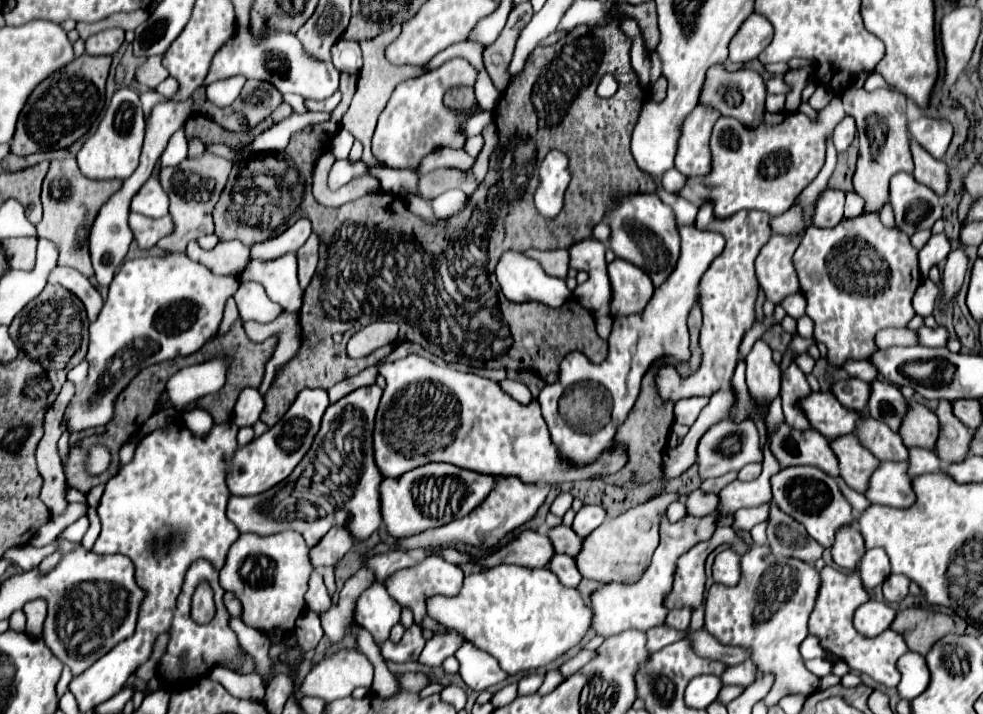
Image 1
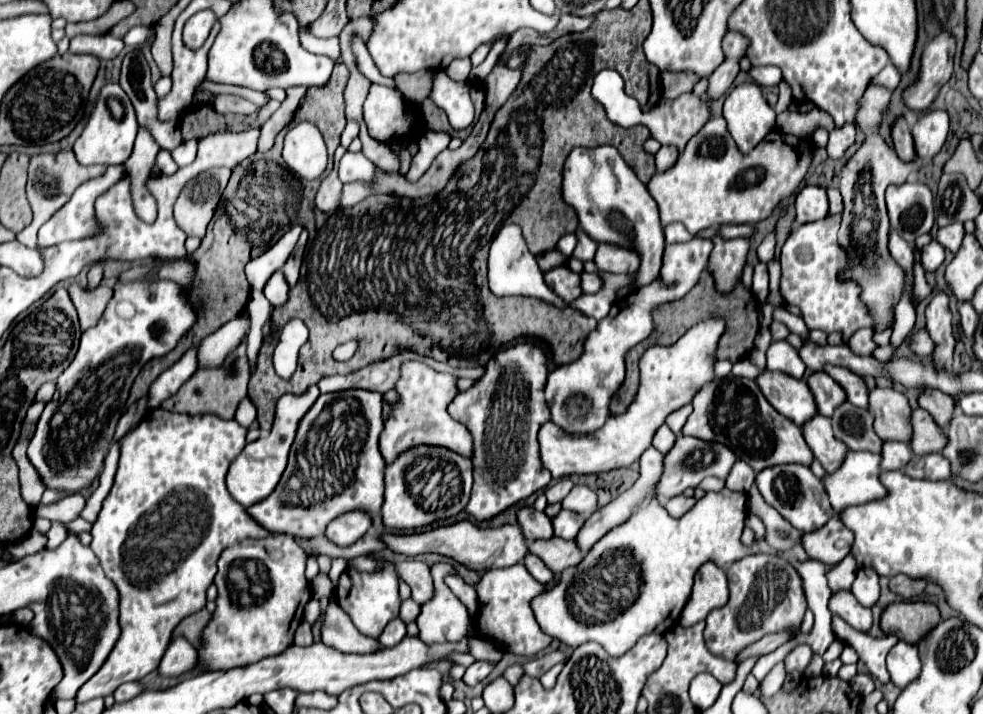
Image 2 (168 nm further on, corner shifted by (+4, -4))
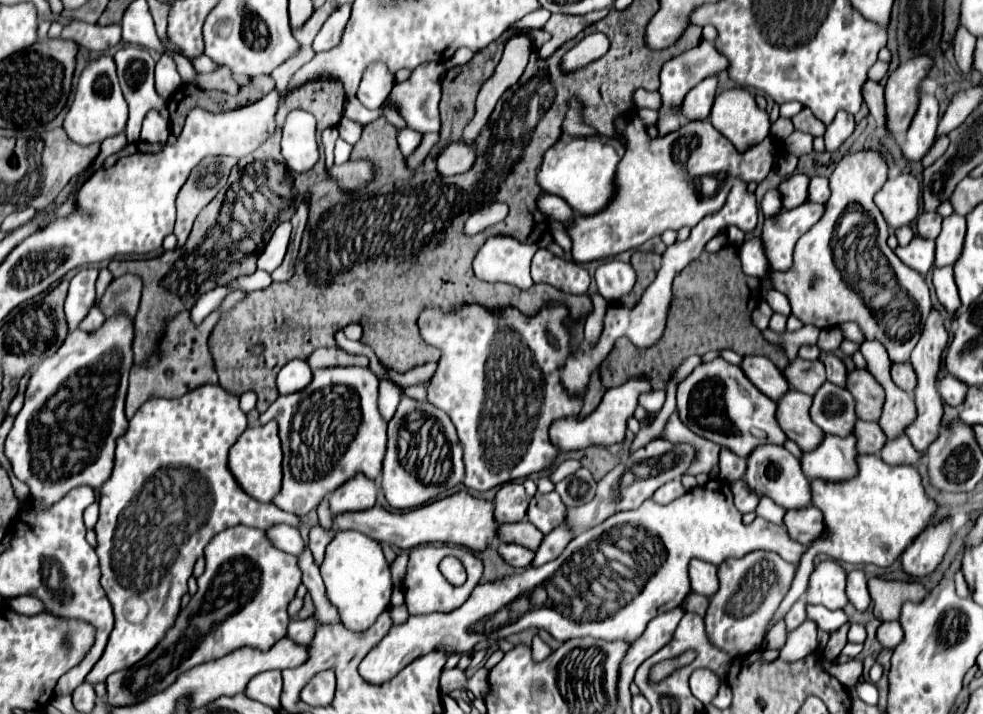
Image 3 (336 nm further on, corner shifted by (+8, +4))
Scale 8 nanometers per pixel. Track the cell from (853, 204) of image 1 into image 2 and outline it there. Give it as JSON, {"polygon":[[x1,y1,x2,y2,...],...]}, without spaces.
{"polygon":[[826,189,828,193,828,203,830,203,830,213,842,213,842,195,838,189]]}

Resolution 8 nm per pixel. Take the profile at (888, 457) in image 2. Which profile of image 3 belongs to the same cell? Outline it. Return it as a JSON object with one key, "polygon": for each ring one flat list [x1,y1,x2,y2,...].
{"polygon":[[858,419,854,435,858,439,858,453,878,455,878,451,882,451,882,443,886,443,886,435,882,435,882,427,878,427,878,423]]}

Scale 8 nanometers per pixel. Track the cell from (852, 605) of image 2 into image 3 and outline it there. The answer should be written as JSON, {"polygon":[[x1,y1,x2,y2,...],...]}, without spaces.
{"polygon":[[822,561,810,577,806,599,828,609,844,609,848,605,846,571,836,561]]}

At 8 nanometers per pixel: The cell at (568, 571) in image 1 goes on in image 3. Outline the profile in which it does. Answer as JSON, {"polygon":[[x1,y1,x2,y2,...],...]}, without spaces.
{"polygon":[[500,543,498,553,500,553,512,567,520,567,520,569,530,567,532,561,534,561,534,551,522,547,522,545,514,545,514,543]]}

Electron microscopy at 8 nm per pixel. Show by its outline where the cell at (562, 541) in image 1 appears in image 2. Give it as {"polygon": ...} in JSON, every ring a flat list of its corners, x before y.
{"polygon":[[528,505,526,507,520,507,516,511,516,517,518,517,518,525,520,525,526,541,550,539,554,535,552,533,552,523,546,517,546,513,536,511,534,507,528,507]]}

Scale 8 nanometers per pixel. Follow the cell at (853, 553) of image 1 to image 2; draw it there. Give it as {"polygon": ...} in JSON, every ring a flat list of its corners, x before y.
{"polygon":[[832,517,826,525,816,531,802,533,802,545,808,557,822,561,824,565,840,563,852,547,854,535,838,517]]}

